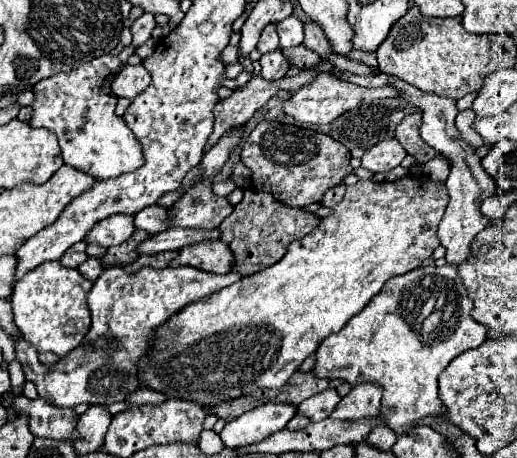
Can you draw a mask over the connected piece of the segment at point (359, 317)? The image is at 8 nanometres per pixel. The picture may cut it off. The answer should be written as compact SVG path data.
M456 265L418 267L406 275L386 281L382 291L356 313L338 333L326 337L316 351L314 373L328 379L344 379L350 385L374 381L384 387L382 413L388 427L398 435L408 433L416 421L426 415L442 415L444 407L438 399L438 375L460 353L474 349L486 341L486 327L472 319L472 301L466 295Z

